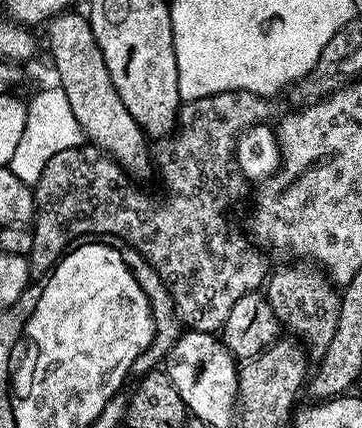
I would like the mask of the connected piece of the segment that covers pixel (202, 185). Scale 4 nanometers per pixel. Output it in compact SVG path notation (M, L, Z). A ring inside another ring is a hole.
M231 90L230 92L220 92L219 94L211 94L207 98L195 98L194 100L186 100L182 103L180 112L177 113L177 126L171 138L164 141L165 144L161 149L155 152L155 168L159 173L161 171L161 180L165 183L165 188L171 195L166 200L156 200L153 196L148 196L145 192L140 192L136 188L134 181L128 175L122 173L121 168L107 155L106 152L100 152L94 144L86 143L84 146L63 150L62 153L55 154L53 158L45 166L43 166L42 174L33 188L33 207L35 215L31 221L33 230L33 241L31 242L31 250L27 257L29 261L29 275L33 278L41 278L52 269L53 265L61 259L63 253L74 242L80 241L82 238L113 238L109 236L118 236L121 240L126 240L136 255L142 256L148 267L156 270L161 279L164 280L166 288L169 290L169 299L173 302L173 310L177 314L178 321L186 329L195 332L212 332L220 333L221 328L227 322L227 314L231 314L231 310L235 306L235 302L239 302L239 298L243 298L248 292L258 291L266 283L267 277L270 275L271 267L265 261L265 256L260 252L260 247L252 248L243 237L237 232L229 229L229 220L225 217L225 211L236 202L241 196L241 191L247 187L247 181L244 176L237 171L237 138L242 131L247 128L253 128L257 124L266 123L269 116L270 101L263 96L256 96L247 90Z

